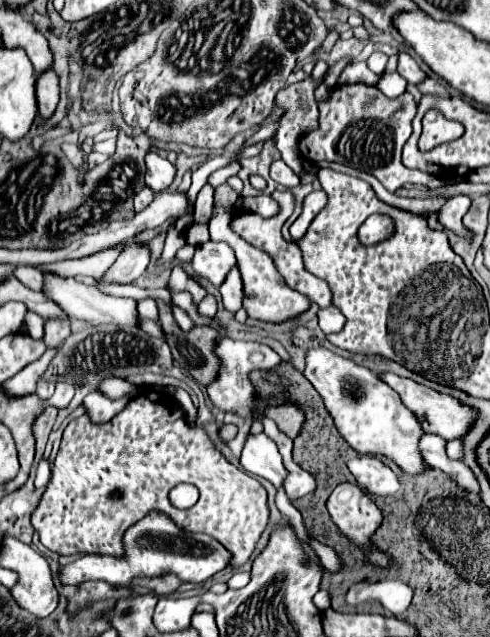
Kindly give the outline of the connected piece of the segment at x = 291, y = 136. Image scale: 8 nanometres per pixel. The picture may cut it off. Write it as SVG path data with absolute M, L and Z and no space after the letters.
M307 77L301 83L293 83L285 89L281 89L275 97L275 103L281 109L279 129L277 129L277 135L275 135L277 149L281 151L283 161L289 163L289 167L295 171L297 177L301 177L301 169L303 169L301 153L299 153L299 141L303 139L303 135L307 135L307 133L311 133L318 128L319 109L315 100L315 87L317 87L317 83L311 77Z

